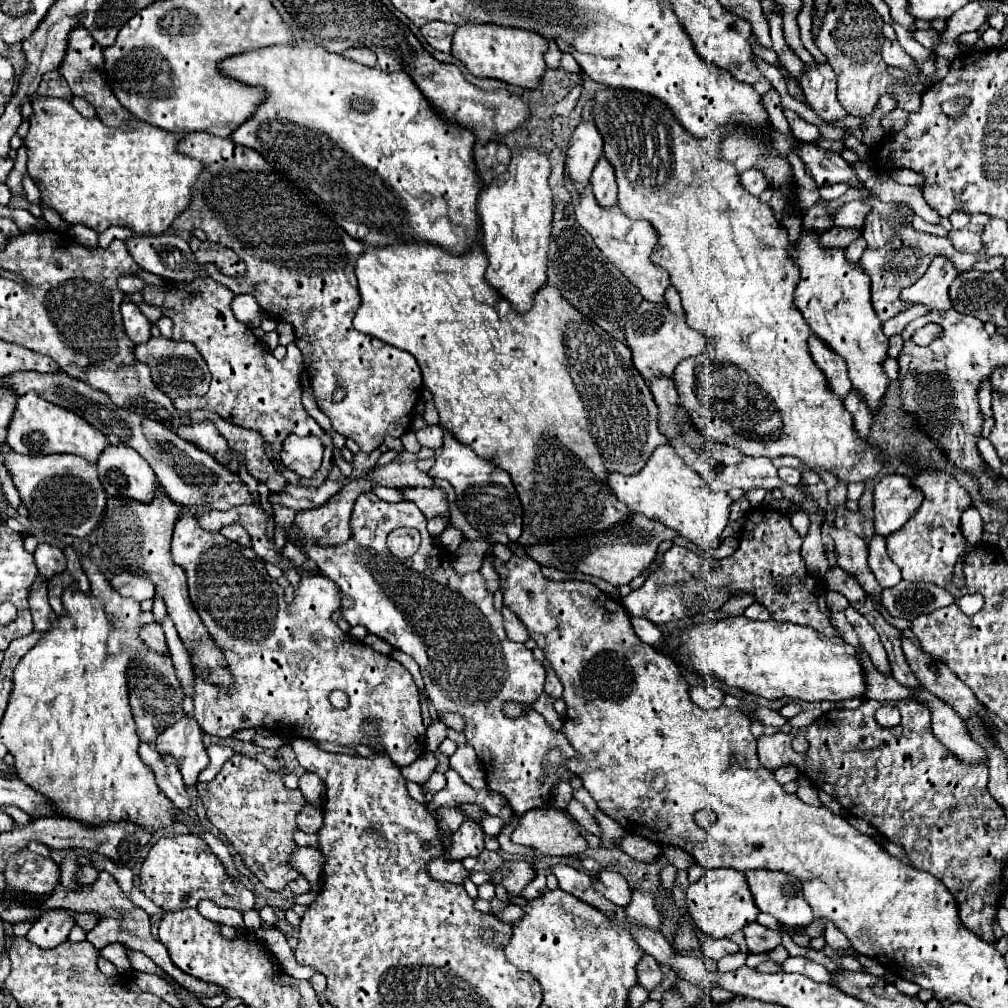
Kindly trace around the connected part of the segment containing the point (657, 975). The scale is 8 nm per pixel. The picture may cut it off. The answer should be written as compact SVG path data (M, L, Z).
M645 954L637 964L637 982L647 990L653 990L661 982L661 970L659 964L653 960L653 956Z

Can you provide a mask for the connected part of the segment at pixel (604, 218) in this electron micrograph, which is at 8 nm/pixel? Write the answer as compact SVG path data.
M565 176L565 186L567 186L567 190L573 196L573 206L575 206L577 222L591 234L595 246L621 270L621 274L625 274L625 278L639 290L639 294L643 296L643 300L655 302L655 304L665 304L665 290L669 288L669 274L661 266L655 266L649 260L649 254L653 252L653 246L655 246L655 242L659 238L655 234L655 230L651 228L651 224L627 218L619 210L619 206L615 206L611 210L601 208L597 204L593 192L591 192L591 186L587 186L579 194L575 190L575 186L573 186L573 182L567 176Z

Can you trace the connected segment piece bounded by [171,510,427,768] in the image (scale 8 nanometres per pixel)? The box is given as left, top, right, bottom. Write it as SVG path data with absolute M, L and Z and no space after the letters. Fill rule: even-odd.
M201 510L195 514L189 512L177 520L171 552L173 560L185 568L191 602L195 604L195 610L205 622L211 638L223 650L235 680L233 692L227 694L225 690L209 684L201 676L195 676L195 720L199 722L203 732L227 738L237 730L263 726L271 734L287 736L289 740L307 738L321 742L337 742L343 746L373 746L361 726L363 718L373 716L381 724L381 738L377 742L377 748L385 748L391 760L401 768L415 762L427 746L427 740L423 738L427 728L421 718L419 688L409 670L405 670L397 660L363 646L361 640L353 638L351 634L345 634L331 620L331 614L341 608L337 586L325 576L303 578L297 590L295 604L291 612L287 612L283 588L267 574L263 560L253 552L253 548L239 546L237 542L227 540L221 532L203 530L199 524L199 516ZM333 690L343 690L347 694L347 708L337 710L329 704L329 694Z

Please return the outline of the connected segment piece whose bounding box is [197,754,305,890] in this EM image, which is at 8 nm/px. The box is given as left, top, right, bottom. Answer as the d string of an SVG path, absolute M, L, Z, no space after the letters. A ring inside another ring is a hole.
M243 754L229 758L215 780L199 782L197 790L211 824L225 834L265 888L281 890L291 880L299 878L299 872L287 864L287 858L297 848L293 840L293 832L297 830L295 816L305 806L301 790L285 788L281 774L269 772L261 762Z

